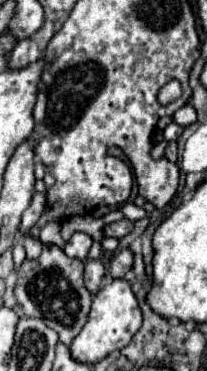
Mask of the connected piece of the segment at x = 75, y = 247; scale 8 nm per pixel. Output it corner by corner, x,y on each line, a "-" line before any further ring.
75,232
71,236
71,240
65,244
63,252
69,256
69,258
79,258
79,260
87,260
87,254
89,254
89,248
93,244
93,238
85,232

